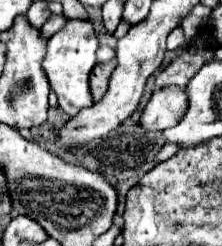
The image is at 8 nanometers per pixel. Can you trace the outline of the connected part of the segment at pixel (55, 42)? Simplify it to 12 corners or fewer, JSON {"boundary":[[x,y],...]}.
{"boundary":[[66,19],[42,67],[60,109],[94,103],[88,75],[98,39],[90,21]]}

